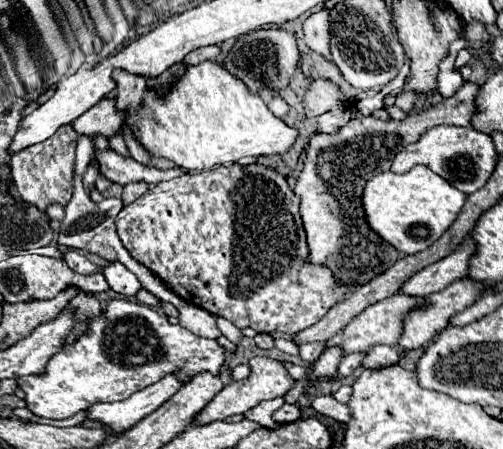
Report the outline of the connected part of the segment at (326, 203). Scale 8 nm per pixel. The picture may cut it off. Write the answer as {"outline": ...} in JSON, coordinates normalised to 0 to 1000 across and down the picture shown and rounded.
{"outline":[[[924,183],[905,214],[885,218],[833,254],[813,254],[805,267],[761,272],[742,258],[702,263],[666,298],[618,303],[602,379],[586,410],[586,432],[598,441],[598,486],[610,517],[614,579],[622,579],[622,588],[650,588],[682,633],[726,633],[742,615],[765,606],[793,575],[793,561],[765,543],[726,499],[718,463],[726,405],[738,392],[773,379],[789,339],[809,321],[829,316],[853,285],[877,276],[932,281],[948,205],[948,187]]]}

